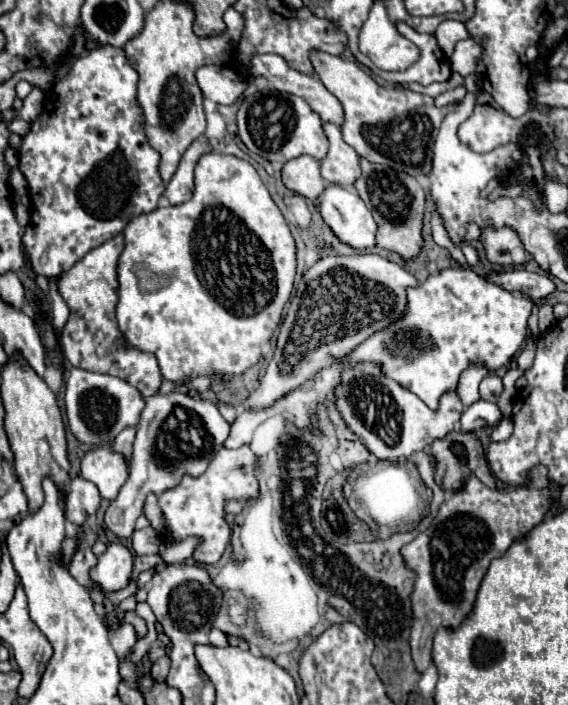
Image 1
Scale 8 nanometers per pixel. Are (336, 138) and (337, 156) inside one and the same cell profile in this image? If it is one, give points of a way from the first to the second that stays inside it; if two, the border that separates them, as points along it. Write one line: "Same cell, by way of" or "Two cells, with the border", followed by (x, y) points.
Same cell, by way of (335, 147)

